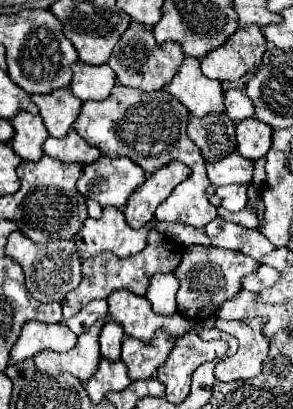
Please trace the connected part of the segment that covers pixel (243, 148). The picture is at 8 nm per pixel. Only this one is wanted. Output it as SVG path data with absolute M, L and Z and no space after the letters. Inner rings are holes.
M256 118L242 120L236 128L238 152L248 160L264 158L272 144L272 128Z

